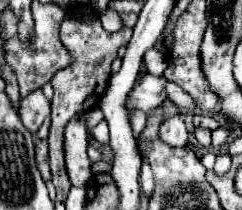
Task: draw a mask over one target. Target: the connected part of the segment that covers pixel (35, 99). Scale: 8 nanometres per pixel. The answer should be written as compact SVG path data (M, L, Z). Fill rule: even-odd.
M41 90L31 92L29 96L21 98L21 102L19 102L19 118L33 136L37 134L37 130L41 128L43 120L49 116L49 112L51 112L51 102L43 96Z

